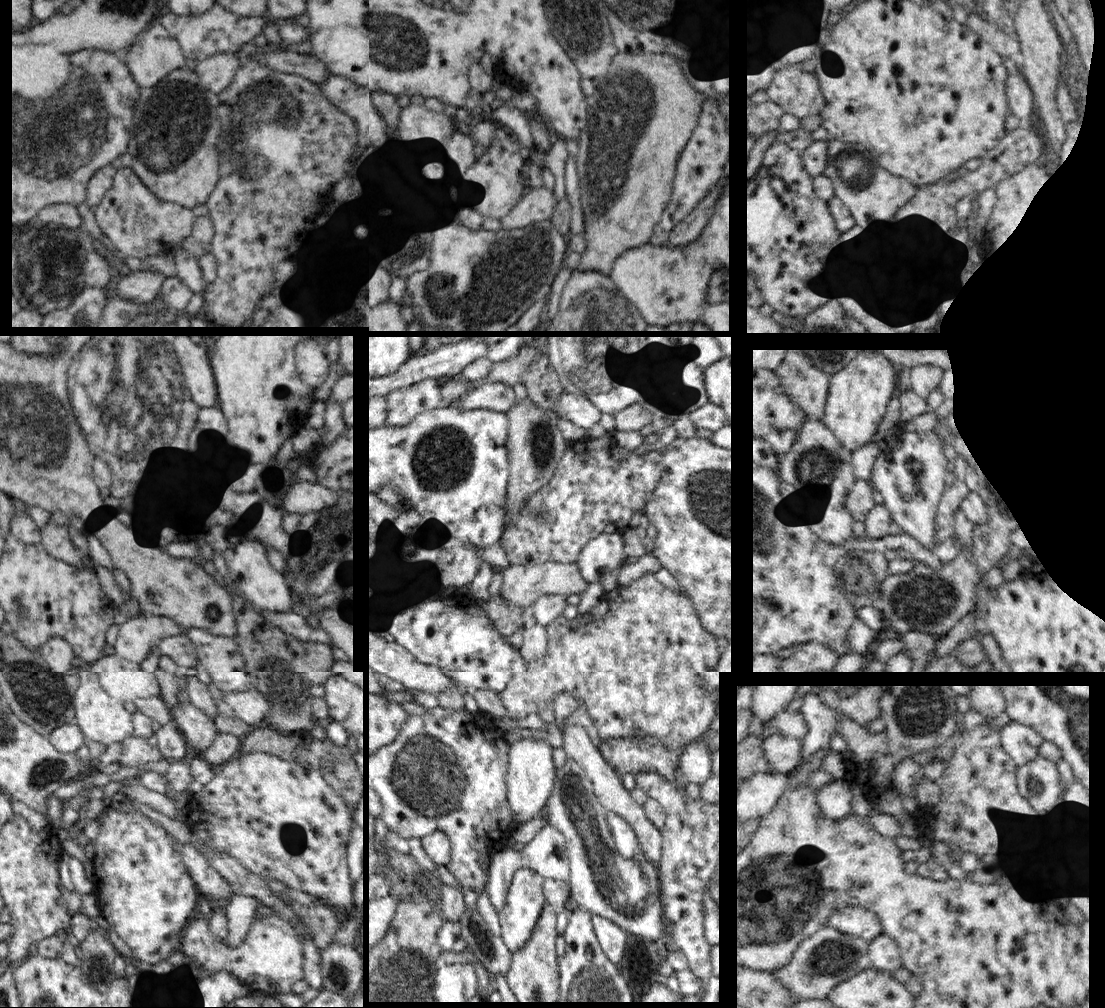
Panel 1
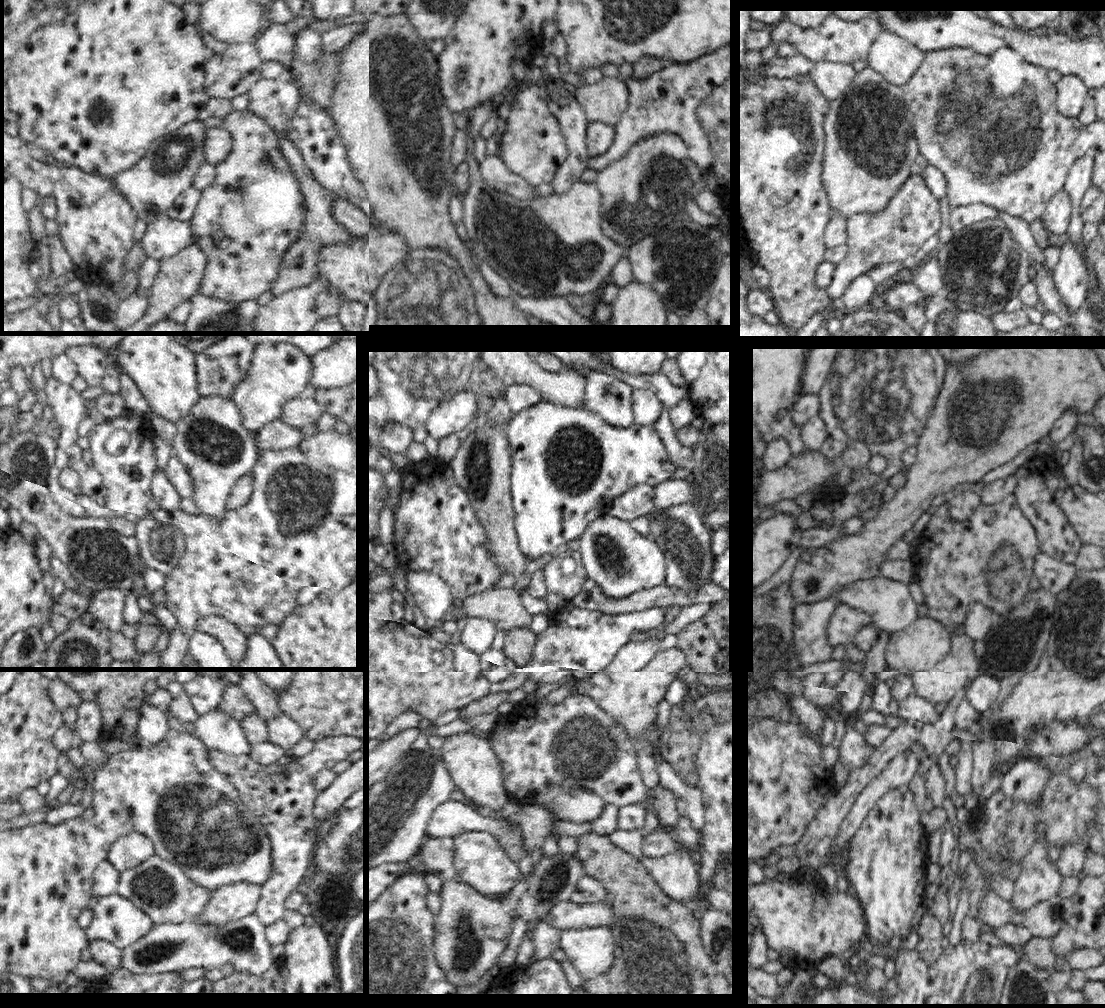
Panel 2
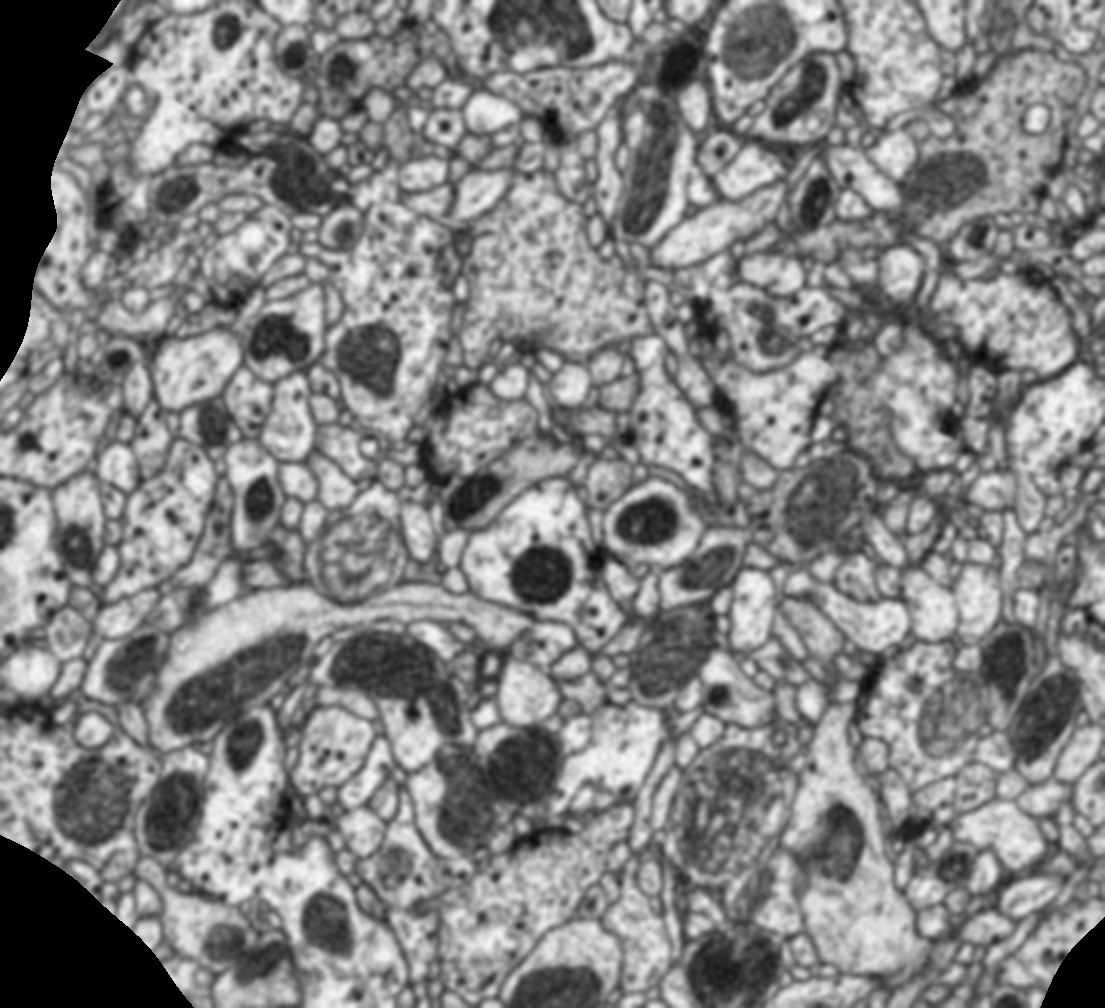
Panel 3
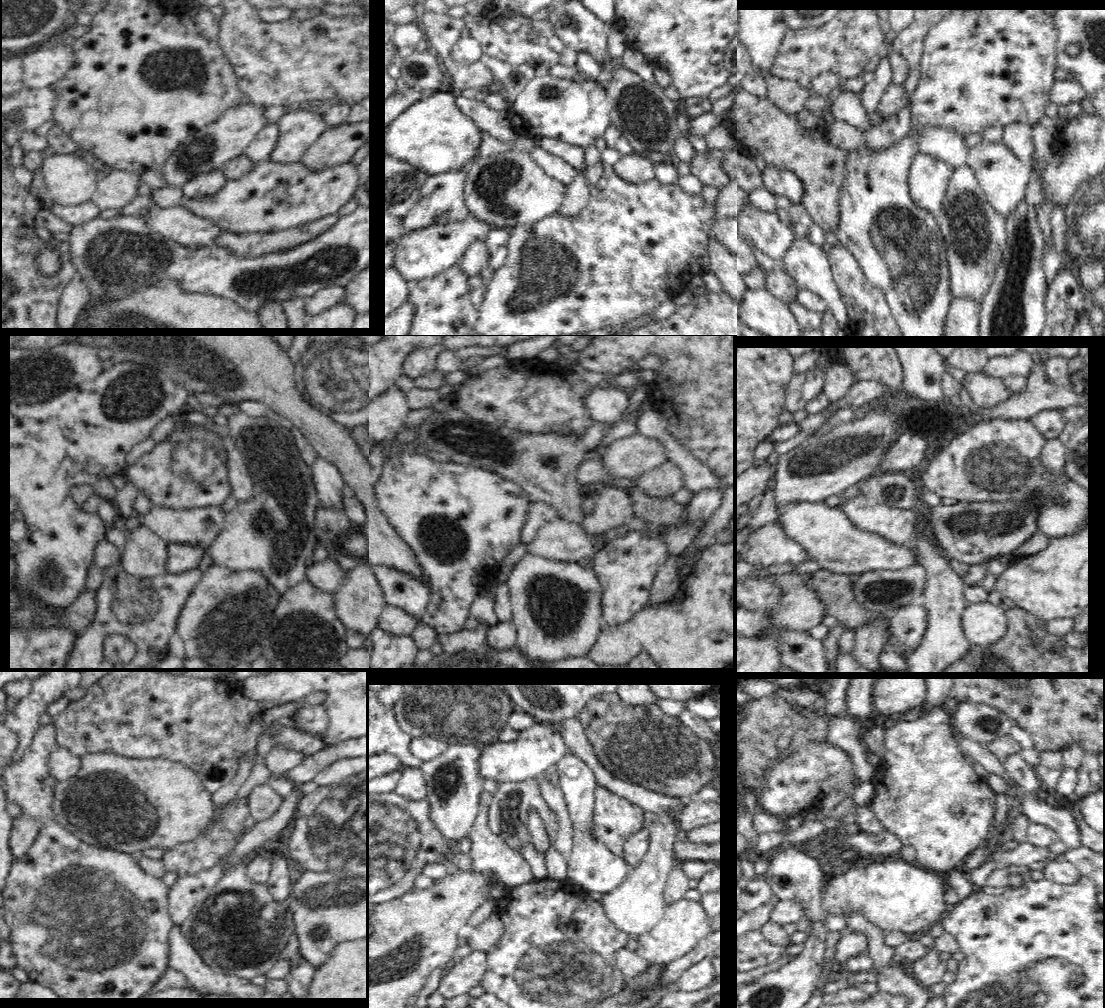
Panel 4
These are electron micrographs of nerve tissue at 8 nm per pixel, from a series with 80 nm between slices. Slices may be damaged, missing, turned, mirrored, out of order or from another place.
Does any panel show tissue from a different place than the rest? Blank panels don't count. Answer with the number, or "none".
none

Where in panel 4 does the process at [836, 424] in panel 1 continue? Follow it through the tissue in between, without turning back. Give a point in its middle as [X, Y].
[433, 134]

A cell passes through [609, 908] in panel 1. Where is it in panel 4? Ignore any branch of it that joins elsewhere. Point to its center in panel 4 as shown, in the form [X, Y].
[824, 466]

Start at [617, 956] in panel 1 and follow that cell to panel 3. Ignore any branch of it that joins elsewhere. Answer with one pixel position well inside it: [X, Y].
[694, 101]

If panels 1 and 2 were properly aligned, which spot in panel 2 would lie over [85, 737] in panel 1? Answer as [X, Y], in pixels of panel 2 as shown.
[959, 690]

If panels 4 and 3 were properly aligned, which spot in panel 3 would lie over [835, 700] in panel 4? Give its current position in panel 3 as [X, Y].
[872, 328]

